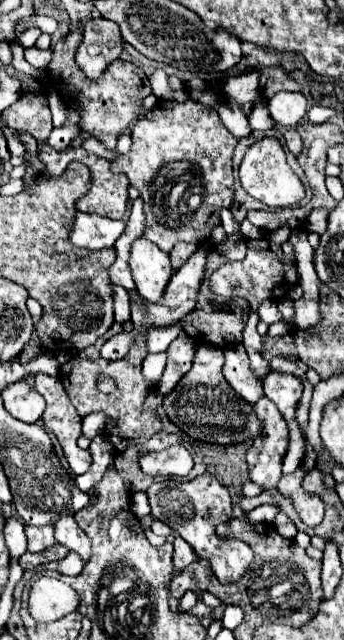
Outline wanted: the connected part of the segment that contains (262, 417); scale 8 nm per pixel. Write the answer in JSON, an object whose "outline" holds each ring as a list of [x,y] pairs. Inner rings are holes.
{"outline":[[[260,397],[252,409],[262,425],[262,435],[256,437],[254,445],[246,449],[246,465],[250,481],[266,491],[274,489],[282,477],[282,457],[288,447],[288,427],[280,411],[266,397]]]}

